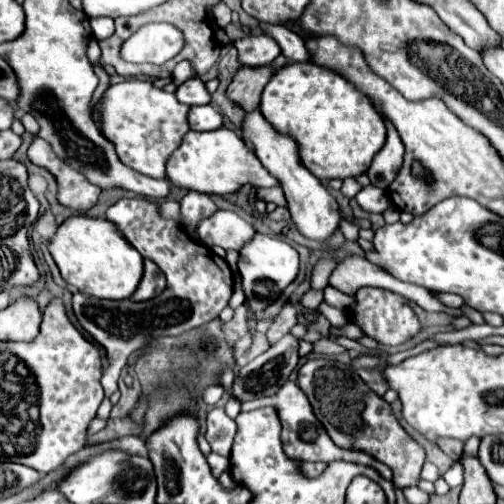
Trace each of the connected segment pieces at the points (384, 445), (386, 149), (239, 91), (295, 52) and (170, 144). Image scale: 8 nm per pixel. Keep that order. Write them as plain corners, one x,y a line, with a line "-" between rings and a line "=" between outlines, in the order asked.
308,359
298,369
296,385
306,393
314,415
326,427
336,445
362,449
386,463
394,473
394,485
400,489
418,483
420,469
426,459
424,449
400,427
390,405
370,391
356,371
346,365
338,365
332,359
=
386,121
386,127
388,127
386,145
376,153
376,157
368,169
370,183
384,191
392,185
394,177
398,175
398,171
402,167
402,155
404,155
404,145
402,145
396,129
388,121
=
240,67
232,79
232,83
226,89
226,95
232,103
242,107
246,113
258,109
260,103
260,93
264,85
268,83
272,75
270,67
262,69
250,69
250,67
=
260,23
260,29
264,35
272,35
276,39
278,47
282,49
282,55
288,61
308,61
308,51
304,47
304,39
298,33
292,33
286,29
286,25
270,25
270,23
=
124,79
106,89
98,113
104,137
114,141
118,157
122,157
126,165
148,177
166,177
166,157
170,157
170,153
180,145
184,133
190,129
186,125
188,107
178,103
174,93
156,87
152,79

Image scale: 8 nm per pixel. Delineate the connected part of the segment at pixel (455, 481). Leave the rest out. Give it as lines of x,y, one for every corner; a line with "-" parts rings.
454,461
452,467
442,475
446,479
446,483
450,487
456,487
456,485
462,485
462,479
464,479
464,469
462,469
462,463
460,461

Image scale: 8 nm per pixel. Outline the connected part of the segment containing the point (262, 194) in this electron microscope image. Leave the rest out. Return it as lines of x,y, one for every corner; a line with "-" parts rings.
270,187
270,189
258,189
256,191
256,199
262,199
262,201
272,201
276,205
286,205
286,199
284,199
284,191
282,187

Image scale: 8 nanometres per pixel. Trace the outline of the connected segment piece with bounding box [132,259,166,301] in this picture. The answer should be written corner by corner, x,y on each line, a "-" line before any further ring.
144,259
144,275
142,275
142,279
140,279
140,283
138,283
132,299
144,301
144,299
156,297
158,293
162,293
164,287
166,287
166,277
160,271
160,267
154,261

